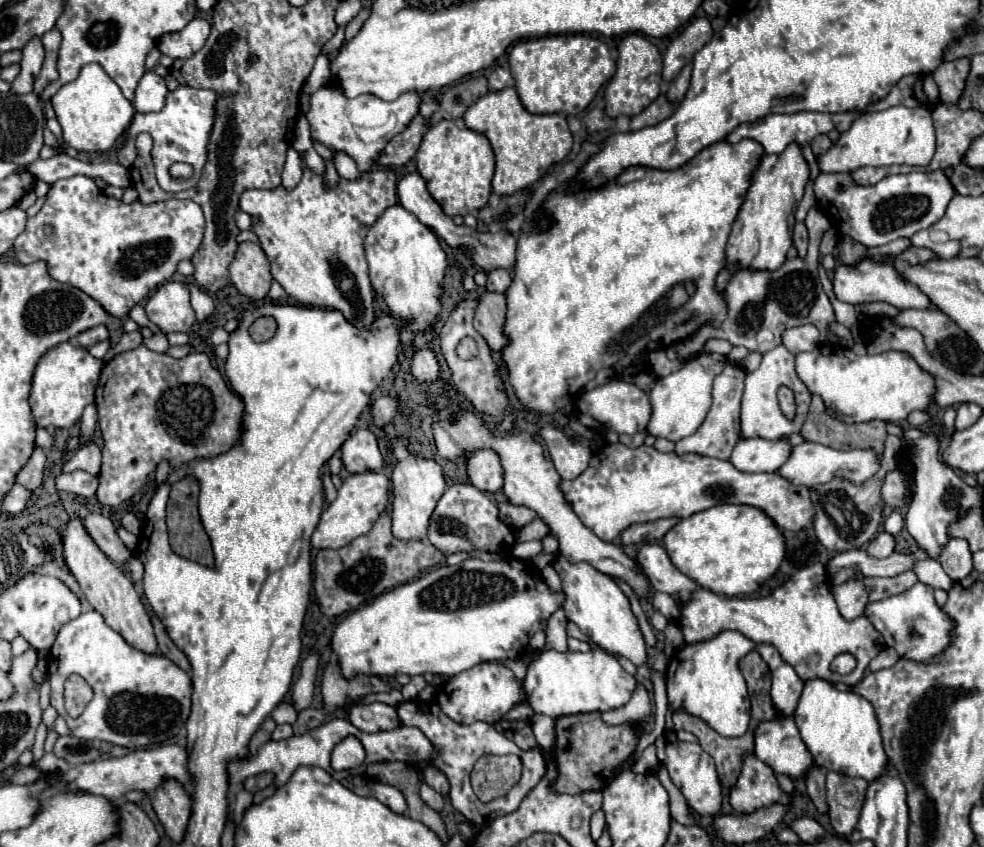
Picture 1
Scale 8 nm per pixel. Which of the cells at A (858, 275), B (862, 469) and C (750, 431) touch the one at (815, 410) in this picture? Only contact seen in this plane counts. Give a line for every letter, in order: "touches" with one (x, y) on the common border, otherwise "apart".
A: apart
B: touches (842, 449)
C: touches (807, 414)

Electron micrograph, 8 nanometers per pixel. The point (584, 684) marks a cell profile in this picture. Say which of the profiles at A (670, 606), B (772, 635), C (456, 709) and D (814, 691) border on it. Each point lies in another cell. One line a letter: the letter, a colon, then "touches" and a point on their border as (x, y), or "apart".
A: apart
B: apart
C: touches (522, 691)
D: apart

